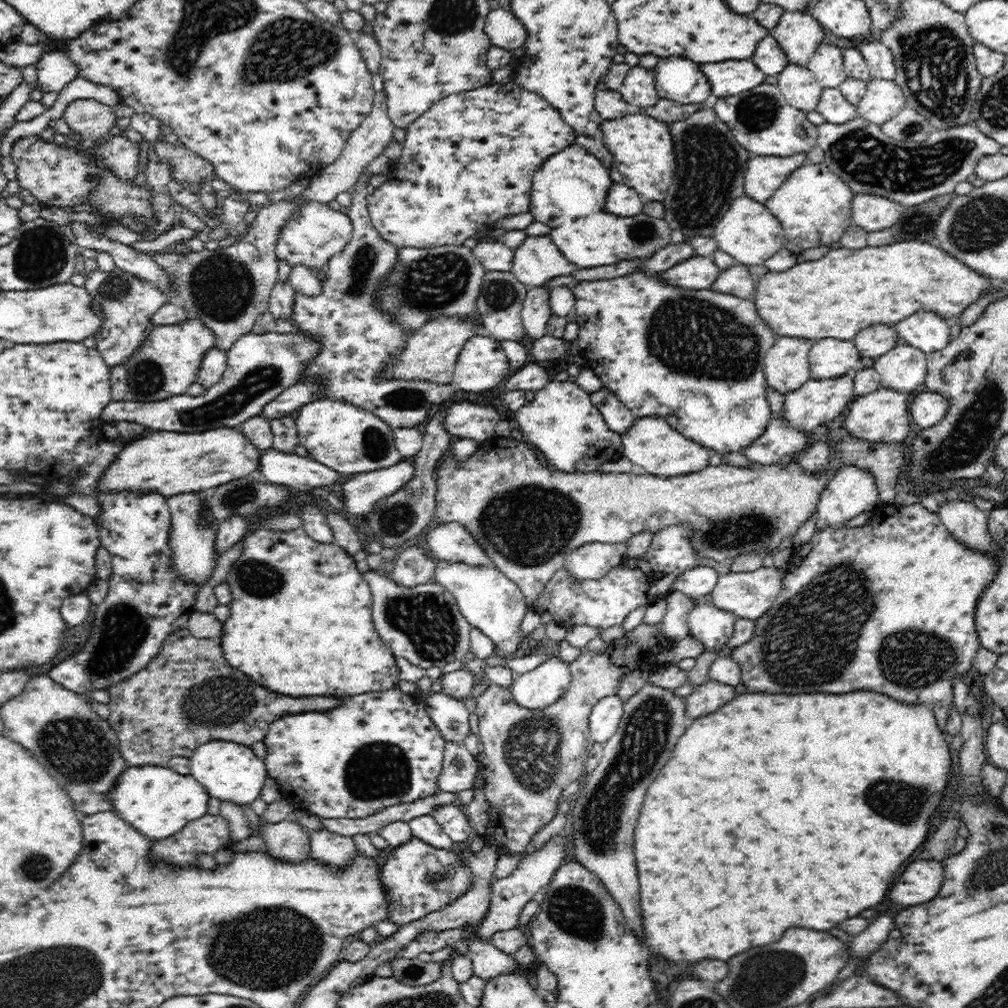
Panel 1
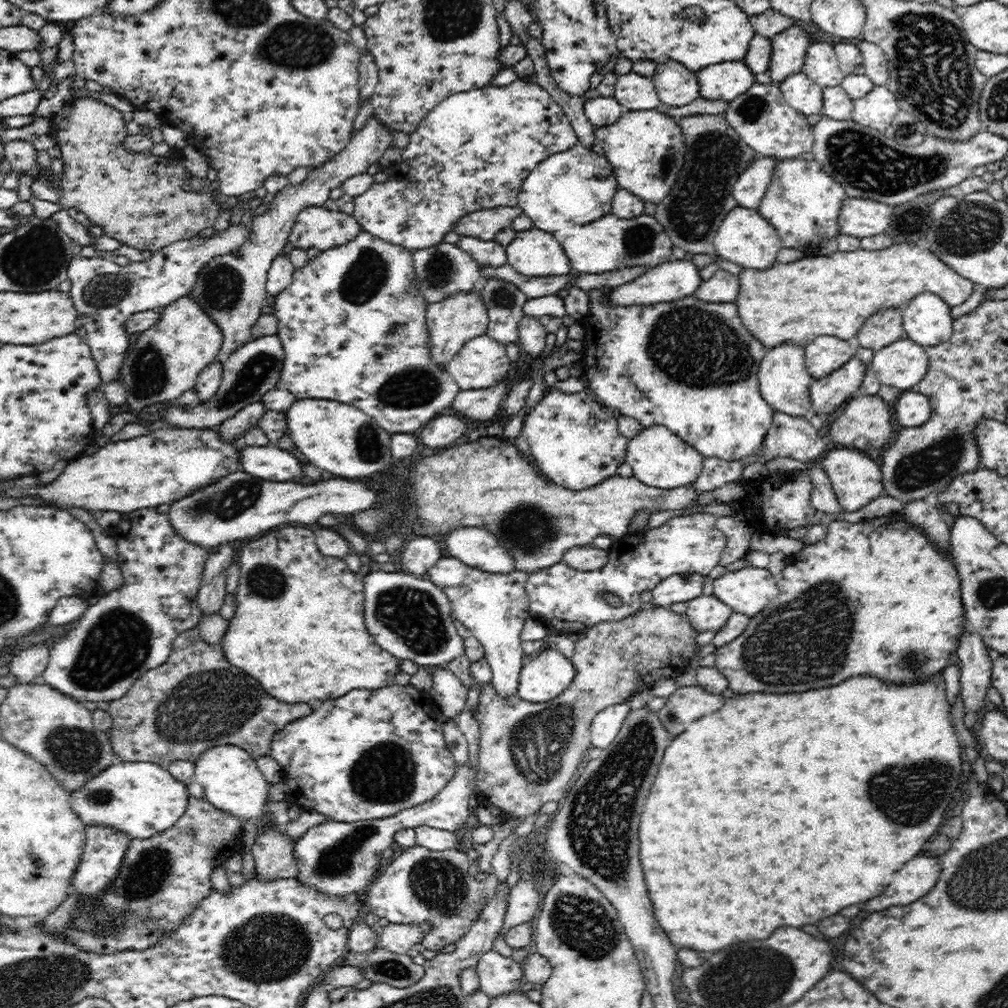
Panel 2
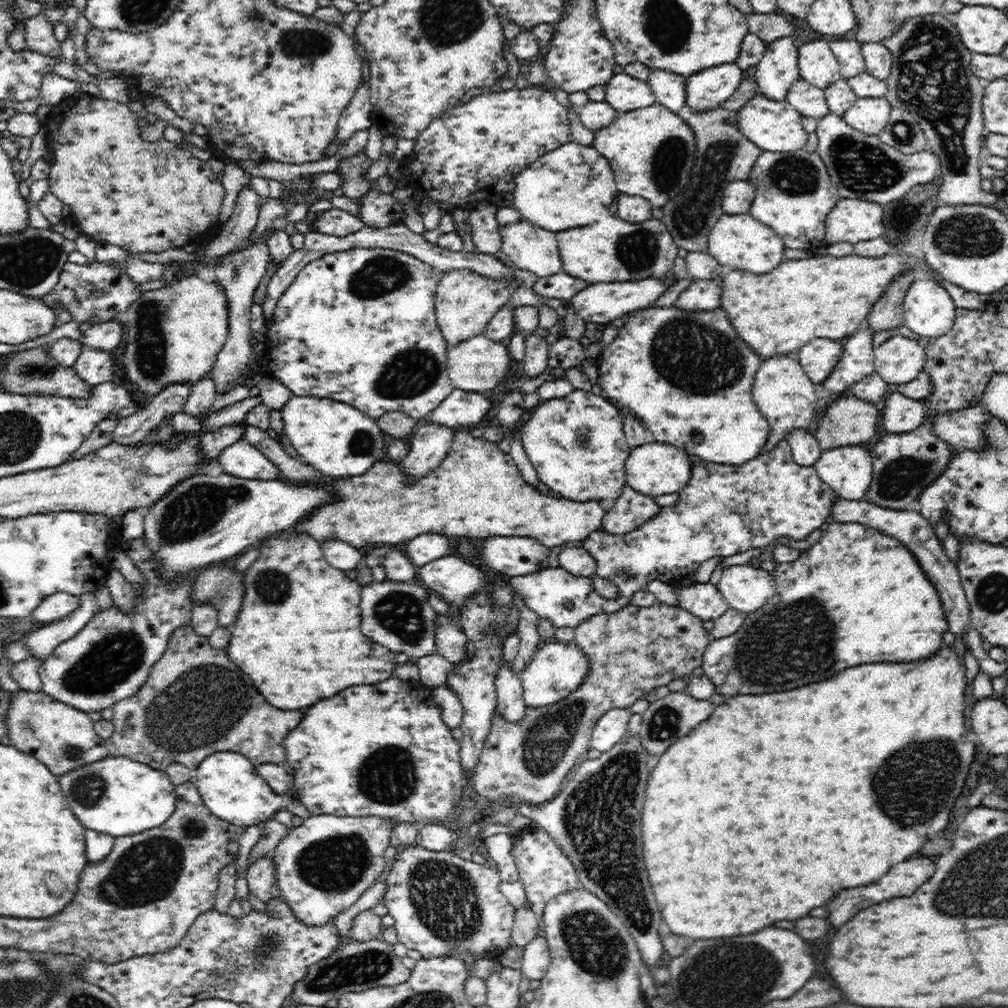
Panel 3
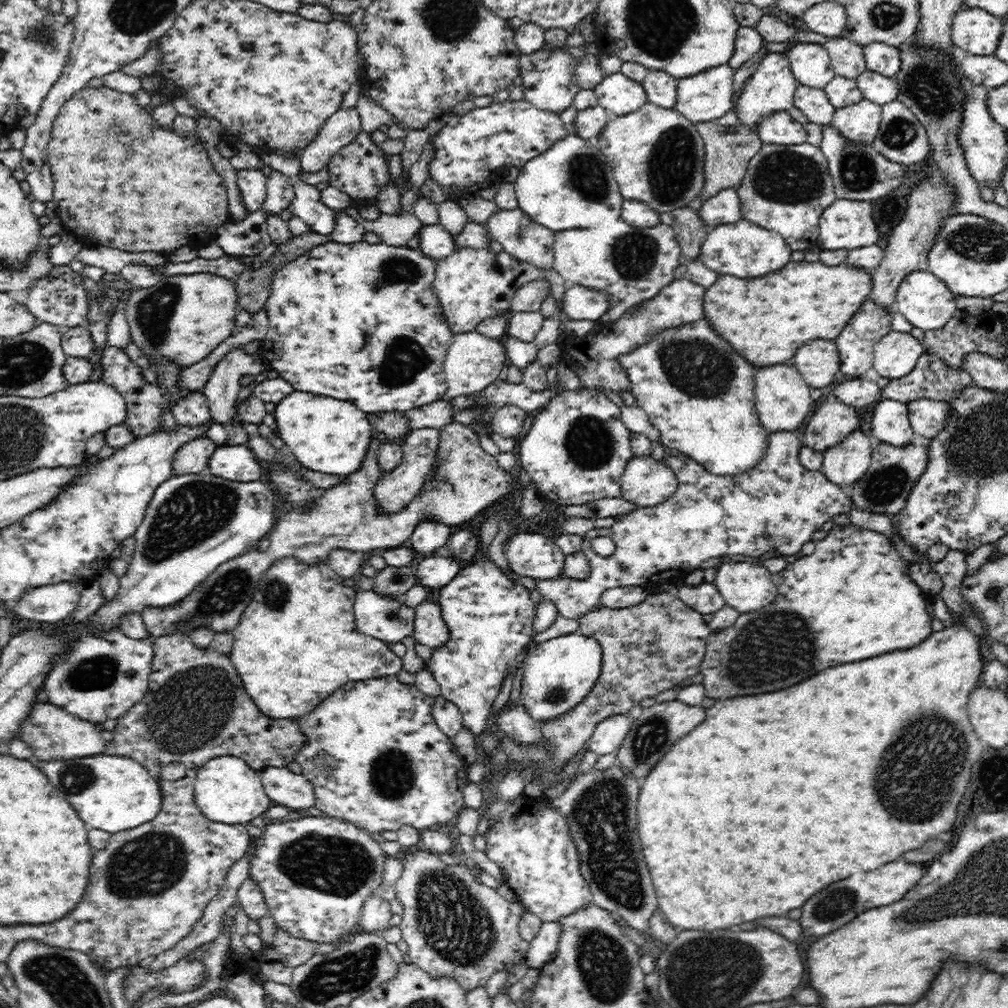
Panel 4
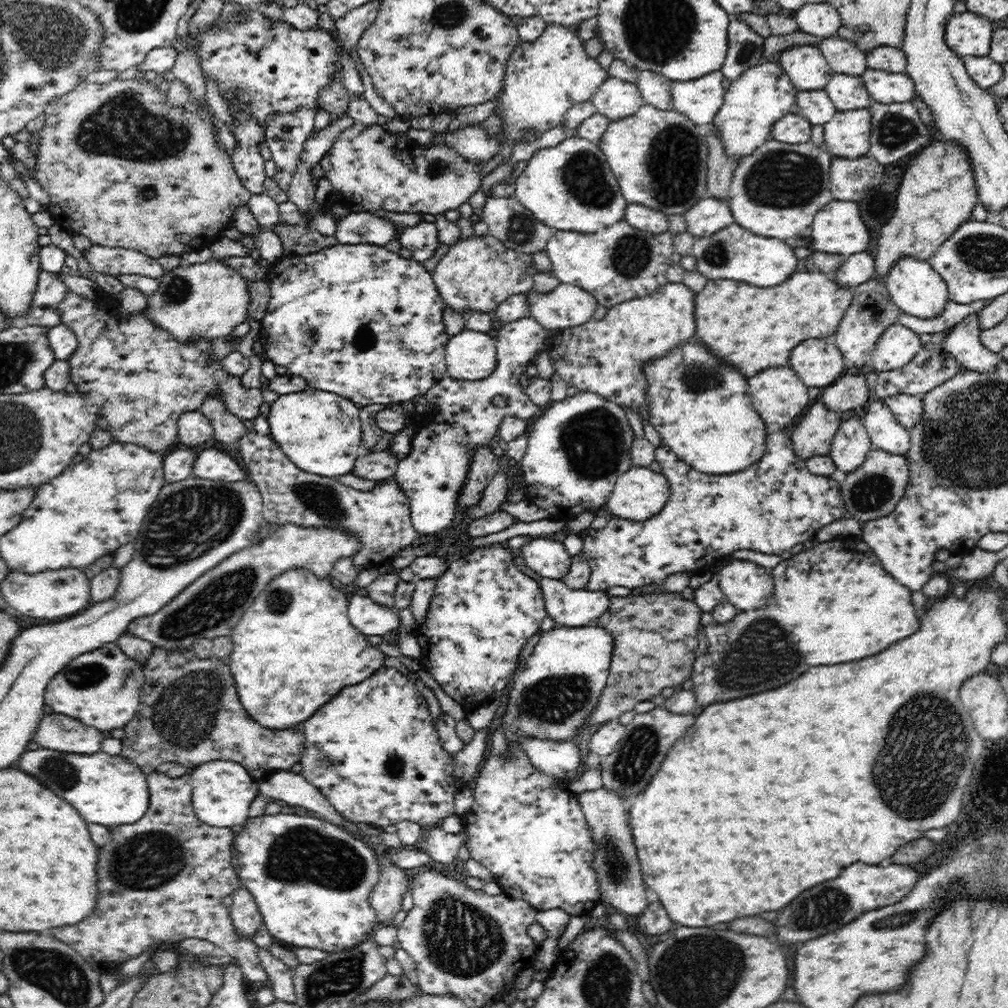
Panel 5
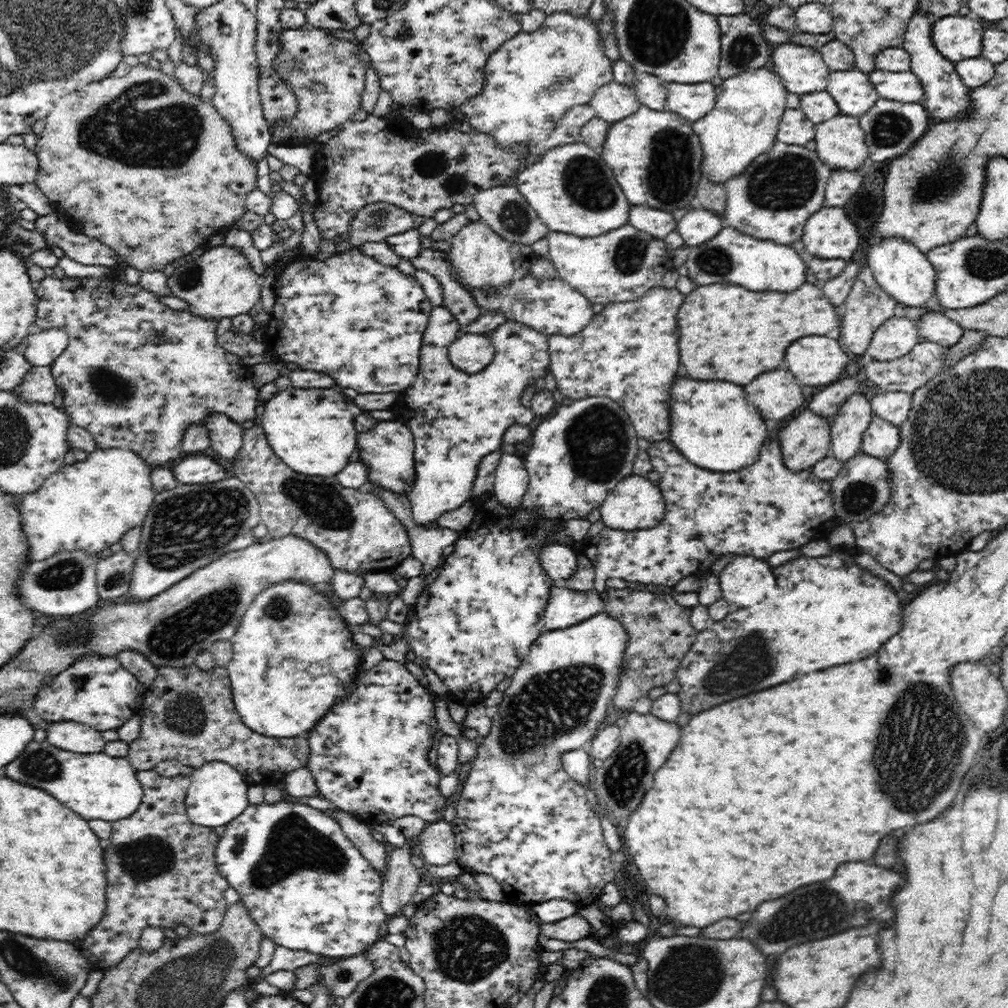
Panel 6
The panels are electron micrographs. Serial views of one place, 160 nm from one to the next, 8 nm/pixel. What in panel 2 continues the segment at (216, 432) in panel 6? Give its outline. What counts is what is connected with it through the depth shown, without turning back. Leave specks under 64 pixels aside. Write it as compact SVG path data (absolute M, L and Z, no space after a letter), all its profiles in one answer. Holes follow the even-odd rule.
M377 116L369 117L364 126L353 132L349 144L330 162L312 169L307 180L298 186L289 184L275 195L268 210L253 218L248 238L232 252L214 256L198 272L195 286L188 297L192 297L206 315L220 327L223 342L215 360L225 363L228 356L250 341L250 331L256 319L263 314L262 303L268 302L266 284L268 272L274 259L282 253L299 213L312 206L322 207L330 199L334 188L352 176L364 174L371 165L379 164L386 150L391 146L393 132Z

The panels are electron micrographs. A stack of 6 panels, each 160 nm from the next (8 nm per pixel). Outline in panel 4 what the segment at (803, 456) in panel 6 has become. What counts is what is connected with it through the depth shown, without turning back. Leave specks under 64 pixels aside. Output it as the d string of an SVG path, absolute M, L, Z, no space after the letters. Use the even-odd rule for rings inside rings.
M830 391L818 402L803 433L803 444L818 451L832 448L853 432L860 431L861 419L856 407L844 404Z

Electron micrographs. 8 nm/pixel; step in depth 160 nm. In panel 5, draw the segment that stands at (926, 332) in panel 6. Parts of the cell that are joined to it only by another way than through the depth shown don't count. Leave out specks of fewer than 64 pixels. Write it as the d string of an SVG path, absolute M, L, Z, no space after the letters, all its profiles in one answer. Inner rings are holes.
M970 313L964 320L951 329L946 330L943 338L943 347L961 364L963 369L968 369L974 373L989 373L997 369L998 363L1003 360L1000 353L988 350L980 340L980 321L975 313Z

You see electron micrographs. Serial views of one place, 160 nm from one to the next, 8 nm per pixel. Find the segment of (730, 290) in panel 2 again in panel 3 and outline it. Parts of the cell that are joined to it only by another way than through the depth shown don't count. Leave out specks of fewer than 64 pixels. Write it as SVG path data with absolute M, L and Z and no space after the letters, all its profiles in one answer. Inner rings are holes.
M697 280L683 290L676 300L675 306L688 310L714 310L721 306L722 285L724 280Z

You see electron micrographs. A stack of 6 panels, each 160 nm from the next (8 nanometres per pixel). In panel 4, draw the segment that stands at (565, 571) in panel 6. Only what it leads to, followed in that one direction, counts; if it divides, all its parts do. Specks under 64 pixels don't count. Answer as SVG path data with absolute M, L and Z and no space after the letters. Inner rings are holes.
M517 532L504 544L508 568L520 577L556 579L564 568L564 554L555 538L536 532Z

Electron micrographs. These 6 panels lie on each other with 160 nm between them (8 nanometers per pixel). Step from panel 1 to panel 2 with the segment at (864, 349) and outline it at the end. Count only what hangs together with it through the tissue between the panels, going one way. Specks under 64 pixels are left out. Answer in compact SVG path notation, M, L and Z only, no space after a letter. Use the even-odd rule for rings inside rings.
M902 307L884 310L880 314L874 314L866 320L866 324L858 331L859 346L879 351L881 348L896 342L904 329L902 326Z

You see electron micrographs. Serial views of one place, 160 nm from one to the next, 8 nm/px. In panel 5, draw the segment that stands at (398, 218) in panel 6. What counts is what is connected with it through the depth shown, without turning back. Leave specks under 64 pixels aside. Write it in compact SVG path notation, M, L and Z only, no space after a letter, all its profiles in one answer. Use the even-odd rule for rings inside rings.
M361 211L339 219L334 235L338 243L342 244L368 243L385 246L396 236L396 229L384 217Z

